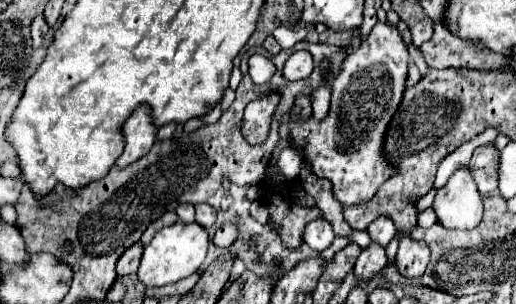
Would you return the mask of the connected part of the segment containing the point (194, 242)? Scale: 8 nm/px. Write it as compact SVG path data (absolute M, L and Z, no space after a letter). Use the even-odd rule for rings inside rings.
M176 222L168 228L162 228L144 248L138 276L146 286L164 286L170 282L178 282L180 278L186 278L200 268L200 264L206 258L206 250L208 250L208 232L204 226L200 226L198 222L192 224Z

